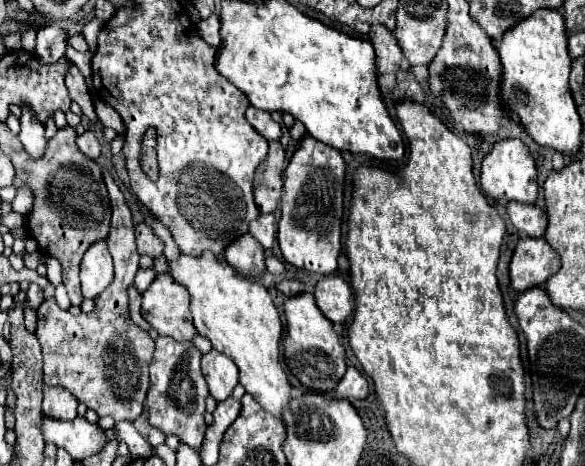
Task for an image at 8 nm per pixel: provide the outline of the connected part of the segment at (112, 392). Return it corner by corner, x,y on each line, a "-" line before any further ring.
104,168
104,182
112,204
112,226
106,242
114,258
114,282
96,296
96,308
92,312
82,312
80,316
62,310
54,298
44,300
36,308
36,336
44,354
44,382
48,386
64,386
78,398
78,402
86,404
98,416
132,422
144,408
154,340
146,330
136,326
128,314
126,290
134,282
140,258
138,248
134,246
136,234
132,212
108,168

